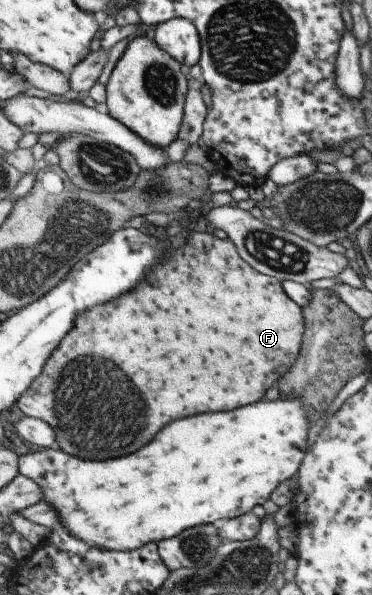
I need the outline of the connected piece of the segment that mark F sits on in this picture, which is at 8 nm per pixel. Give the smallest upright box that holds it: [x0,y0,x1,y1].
[17,226,308,460]

